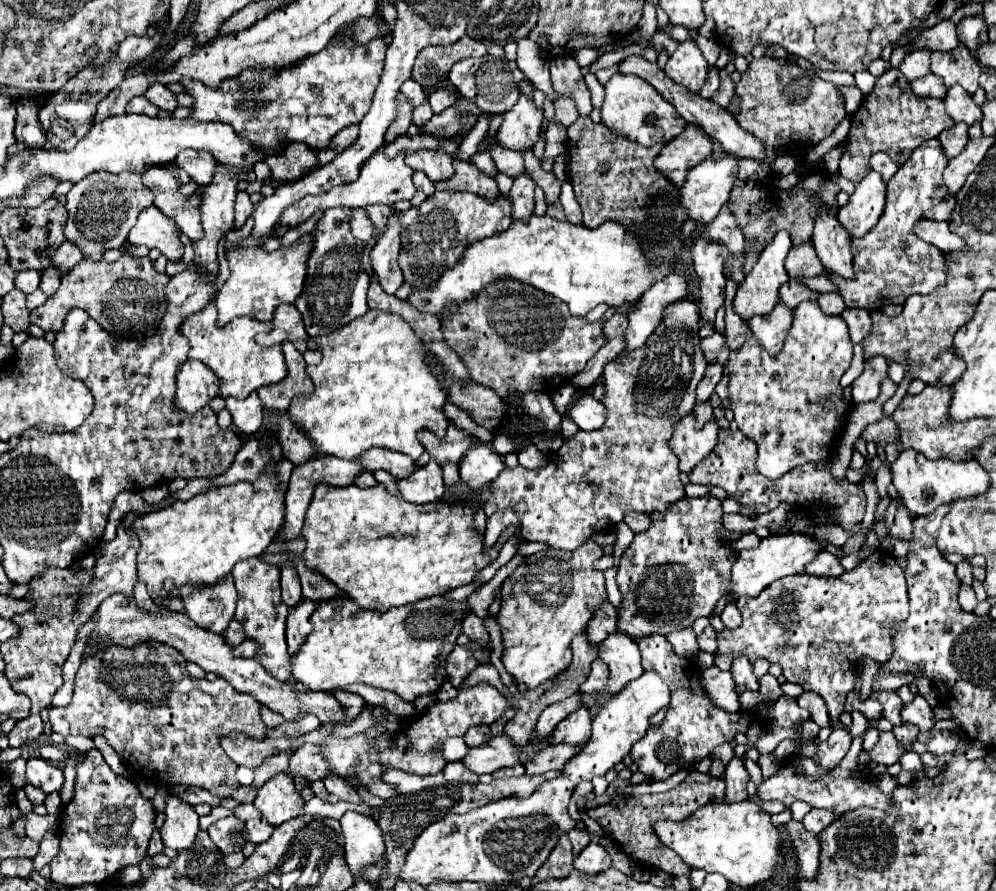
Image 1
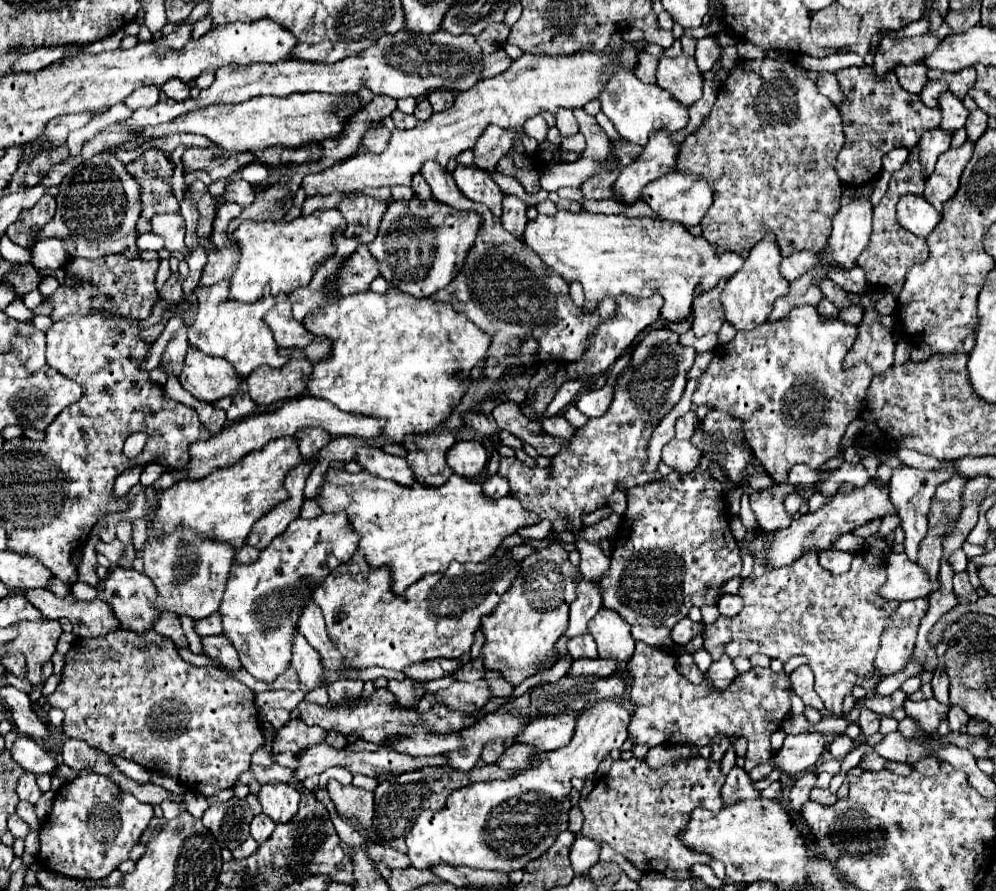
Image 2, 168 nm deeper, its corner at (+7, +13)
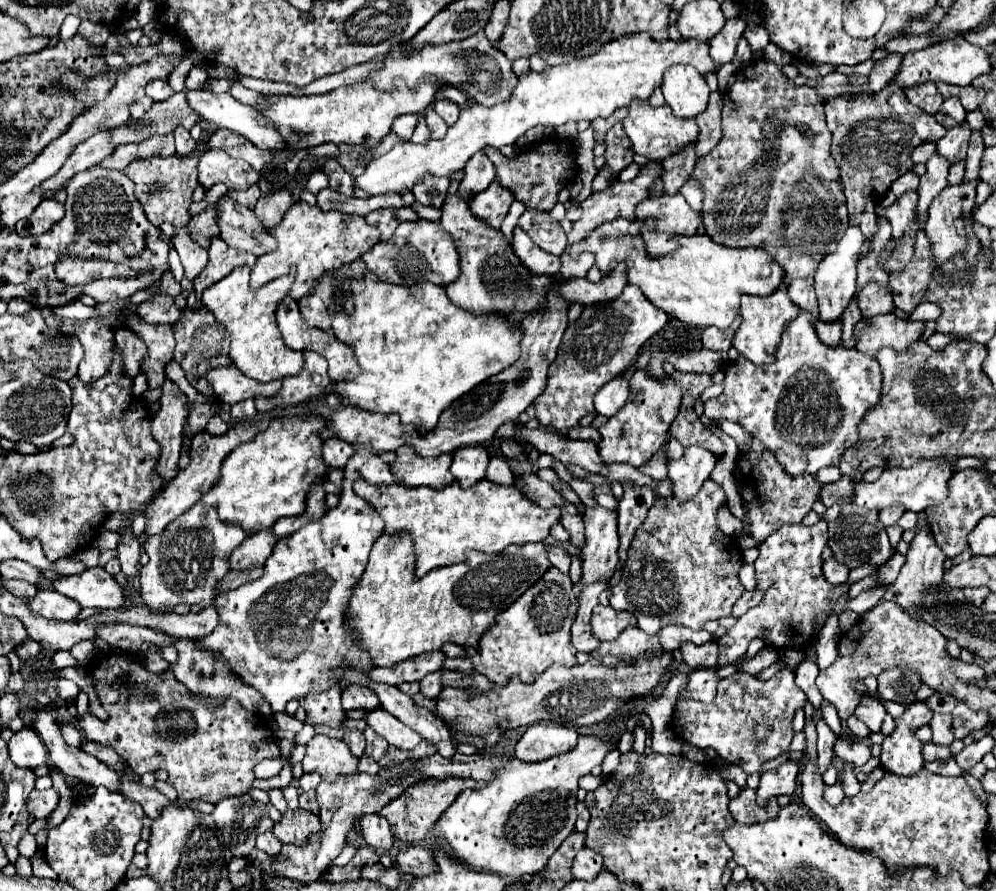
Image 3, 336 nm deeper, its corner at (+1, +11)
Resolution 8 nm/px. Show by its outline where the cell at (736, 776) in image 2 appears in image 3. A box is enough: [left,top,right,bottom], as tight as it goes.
[729,789,779,825]

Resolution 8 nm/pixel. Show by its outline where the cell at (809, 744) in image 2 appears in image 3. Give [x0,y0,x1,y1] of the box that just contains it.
[757,759,799,807]

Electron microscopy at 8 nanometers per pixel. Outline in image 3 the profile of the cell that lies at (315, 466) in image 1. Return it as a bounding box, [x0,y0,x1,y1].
[229,529,277,571]

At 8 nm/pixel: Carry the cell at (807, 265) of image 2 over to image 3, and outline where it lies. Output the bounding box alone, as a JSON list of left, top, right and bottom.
[787,281,819,325]

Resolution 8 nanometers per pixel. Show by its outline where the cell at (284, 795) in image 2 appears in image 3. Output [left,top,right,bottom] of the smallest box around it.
[273,811,319,845]

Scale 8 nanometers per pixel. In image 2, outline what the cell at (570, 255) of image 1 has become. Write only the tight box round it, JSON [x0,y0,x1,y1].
[525,209,743,321]

